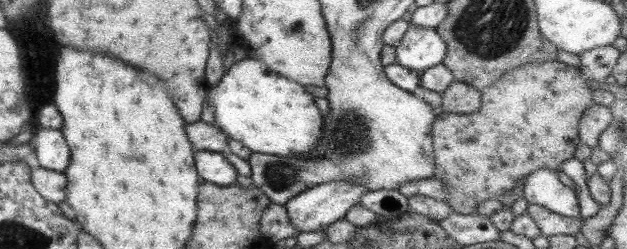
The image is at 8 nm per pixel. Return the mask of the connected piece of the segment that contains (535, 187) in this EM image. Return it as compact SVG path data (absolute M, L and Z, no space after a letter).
M540 168L540 170L530 172L530 174L524 178L521 198L526 199L527 204L538 204L538 206L546 208L546 210L550 212L560 214L560 216L576 218L579 216L579 206L575 192L560 182L557 171L560 170Z

